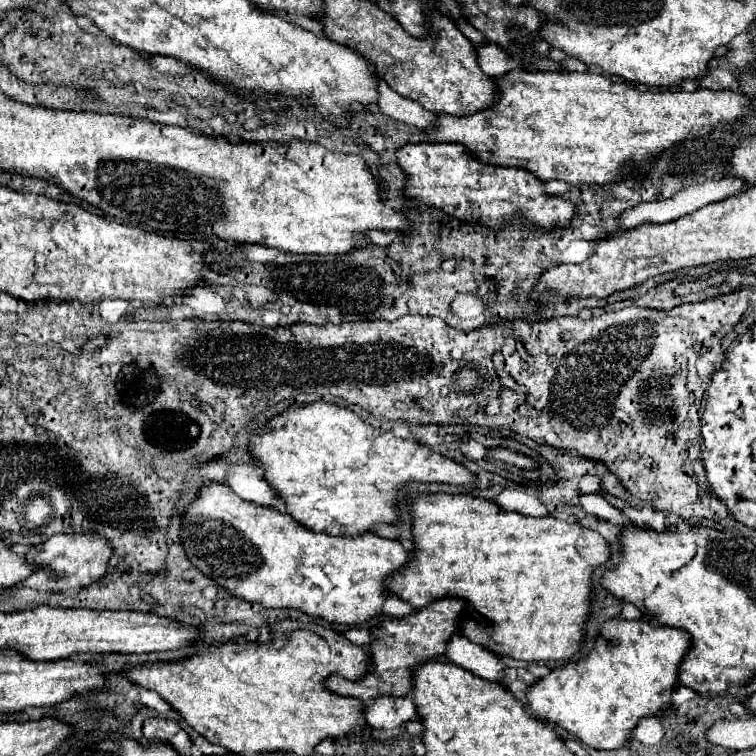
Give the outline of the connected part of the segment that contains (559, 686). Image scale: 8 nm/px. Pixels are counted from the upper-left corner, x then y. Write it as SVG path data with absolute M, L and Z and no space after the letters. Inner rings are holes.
M608 619L600 627L600 639L596 639L594 649L568 665L550 669L548 675L538 679L528 687L526 699L530 709L536 715L552 725L566 729L576 735L584 745L592 749L620 749L630 741L630 731L636 727L638 719L646 715L658 715L662 705L670 701L670 693L678 683L678 665L690 647L690 635L680 629L654 625L650 621L626 621L626 619Z

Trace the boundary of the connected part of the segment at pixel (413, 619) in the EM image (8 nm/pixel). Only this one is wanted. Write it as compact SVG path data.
M442 597L442 599L430 601L424 609L414 609L406 617L382 619L378 625L370 629L370 635L372 635L372 641L368 645L370 671L356 681L330 675L324 679L326 689L334 691L336 695L356 697L360 701L374 699L378 695L392 695L392 697L408 695L412 691L412 669L422 661L432 661L436 657L442 657L448 639L458 631L454 623L460 621L460 617L470 615L470 613L472 609L466 601Z

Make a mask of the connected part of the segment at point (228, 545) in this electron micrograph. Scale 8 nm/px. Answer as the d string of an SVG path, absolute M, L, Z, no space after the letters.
M218 481L202 483L194 501L186 507L186 513L180 519L180 537L188 559L192 565L196 565L196 569L200 569L200 573L214 579L216 585L224 587L238 599L258 603L262 607L292 607L310 617L336 625L360 625L370 617L380 615L384 595L388 593L382 581L400 569L408 557L398 541L378 537L372 531L360 533L356 537L314 533L274 507L244 501Z

